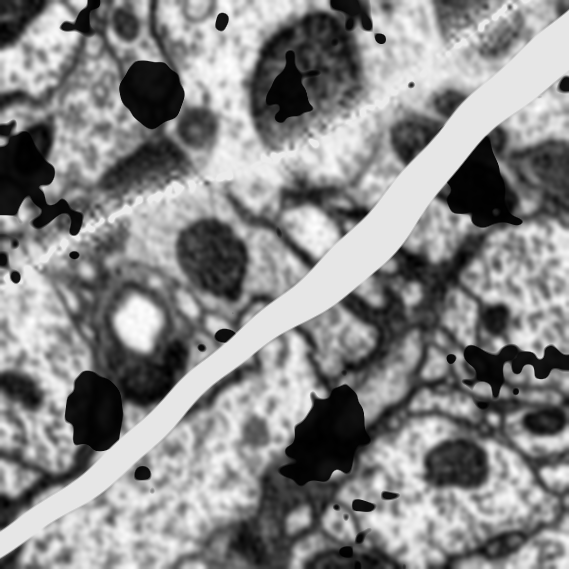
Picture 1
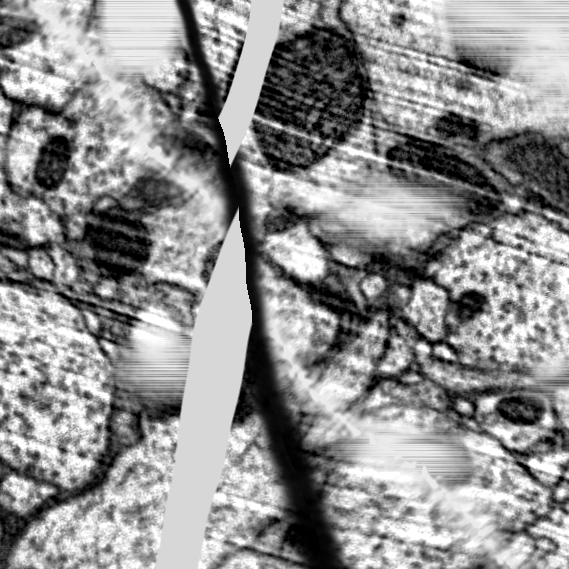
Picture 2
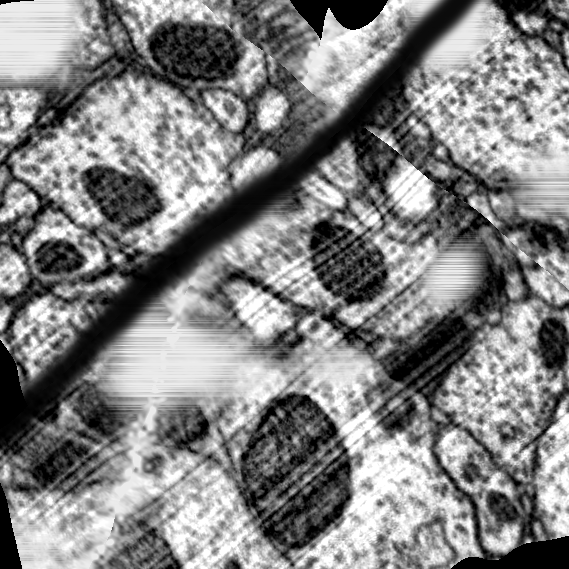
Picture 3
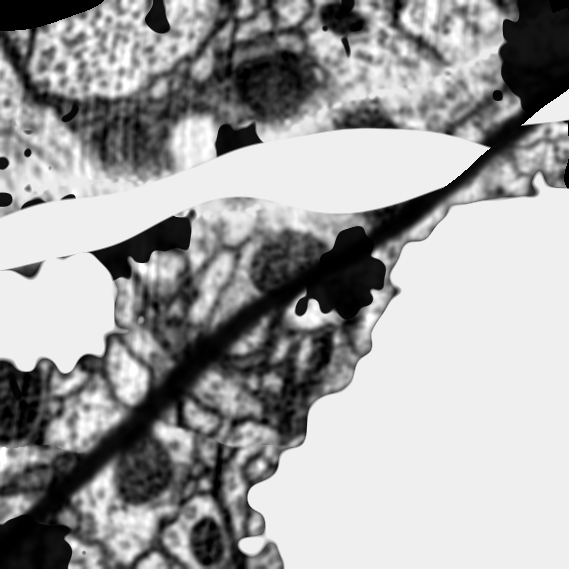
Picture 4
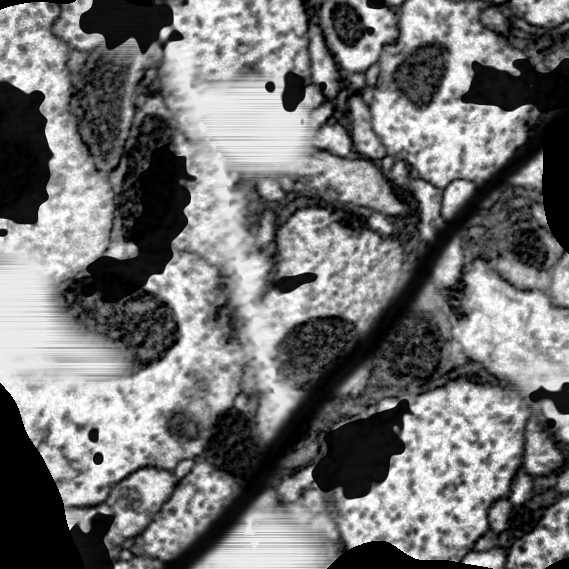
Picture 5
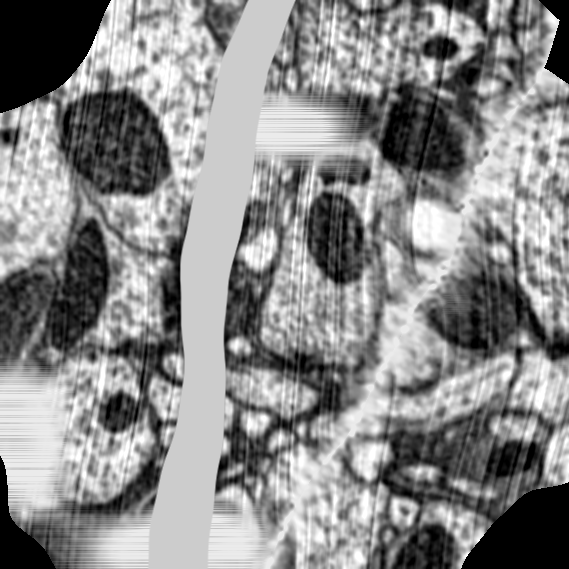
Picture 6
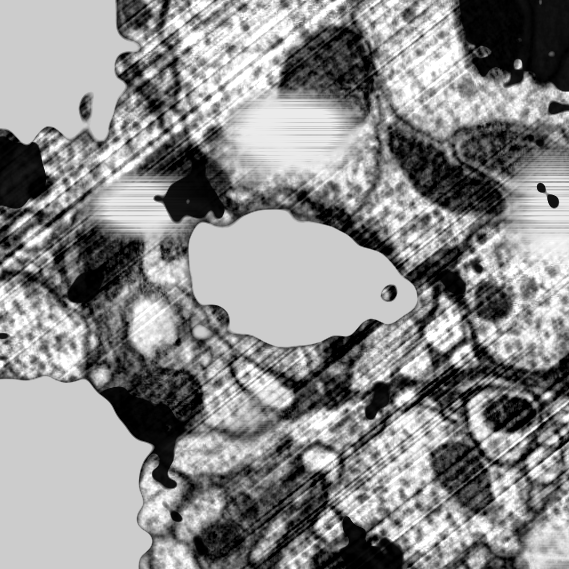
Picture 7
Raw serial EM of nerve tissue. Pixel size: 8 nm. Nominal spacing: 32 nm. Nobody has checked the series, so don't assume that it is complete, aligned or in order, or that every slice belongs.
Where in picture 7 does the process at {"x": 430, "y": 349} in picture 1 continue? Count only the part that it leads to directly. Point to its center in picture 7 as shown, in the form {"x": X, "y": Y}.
{"x": 419, "y": 367}

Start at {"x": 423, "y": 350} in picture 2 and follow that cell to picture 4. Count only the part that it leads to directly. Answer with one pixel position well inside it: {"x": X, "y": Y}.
{"x": 233, "y": 492}

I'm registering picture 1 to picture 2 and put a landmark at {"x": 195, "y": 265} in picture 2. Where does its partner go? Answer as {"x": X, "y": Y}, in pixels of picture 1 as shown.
{"x": 173, "y": 249}

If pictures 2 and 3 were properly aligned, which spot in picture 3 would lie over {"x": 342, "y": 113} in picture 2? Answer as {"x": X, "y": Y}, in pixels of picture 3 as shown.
{"x": 260, "y": 463}

